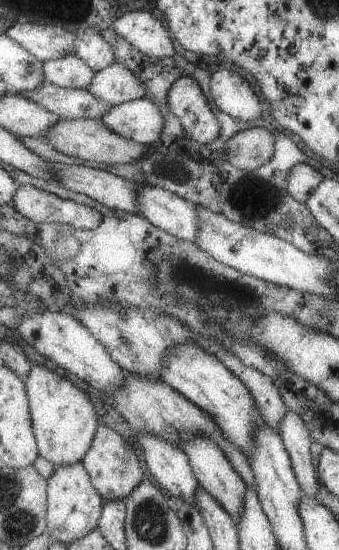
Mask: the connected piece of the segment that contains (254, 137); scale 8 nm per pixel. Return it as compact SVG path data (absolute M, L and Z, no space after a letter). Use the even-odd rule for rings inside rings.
M266 128L238 132L228 140L229 162L238 169L254 171L275 156L276 136Z

